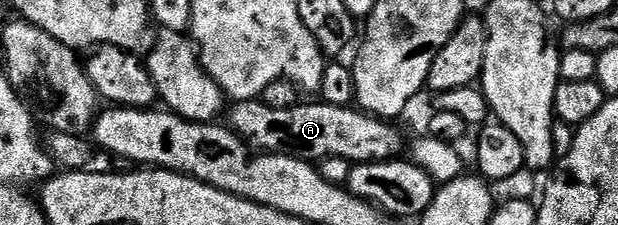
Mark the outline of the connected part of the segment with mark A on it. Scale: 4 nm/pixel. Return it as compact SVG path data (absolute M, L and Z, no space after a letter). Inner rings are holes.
M260 99L234 101L228 109L228 117L230 113L228 127L255 153L279 153L285 157L295 157L311 163L321 163L327 157L344 159L351 163L365 163L367 161L392 161L403 156L402 133L394 126L397 124L364 113L357 107L349 109L332 107L321 99L314 100L311 105L299 103L292 107L268 107L268 103L264 103Z

